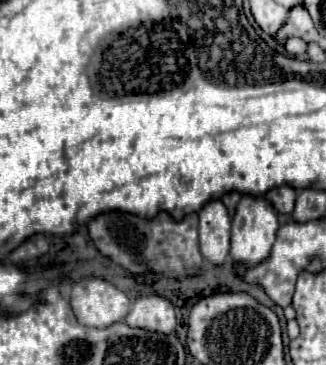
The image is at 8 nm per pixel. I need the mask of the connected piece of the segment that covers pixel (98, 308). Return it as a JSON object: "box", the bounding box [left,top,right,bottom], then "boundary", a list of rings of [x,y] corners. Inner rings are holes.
{"box":[70,276,130,328],"boundary":[[[90,276],[74,284],[70,306],[80,324],[106,328],[114,322],[120,322],[128,314],[130,300],[114,284]]]}

